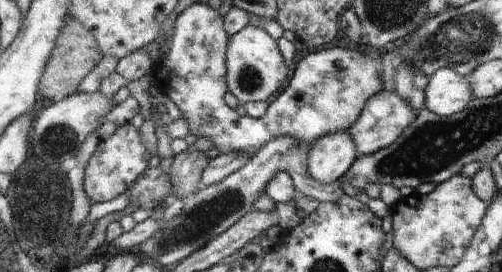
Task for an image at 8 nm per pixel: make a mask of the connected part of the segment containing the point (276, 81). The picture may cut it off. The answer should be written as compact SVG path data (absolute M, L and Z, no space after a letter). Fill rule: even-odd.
M248 24L238 34L229 37L226 68L228 92L241 105L247 102L265 102L278 91L287 74L287 64L282 60L275 41L262 28Z

